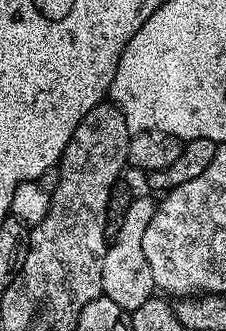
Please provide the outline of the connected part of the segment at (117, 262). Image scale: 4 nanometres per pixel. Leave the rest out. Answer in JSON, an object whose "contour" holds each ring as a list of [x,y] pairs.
{"contour":[[[147,195],[141,196],[140,199],[139,196],[132,198],[129,213],[125,213],[125,221],[121,225],[121,233],[117,233],[117,237],[108,242],[101,265],[103,295],[109,301],[121,305],[121,309],[128,313],[135,311],[137,305],[152,299],[156,290],[149,261],[145,261],[145,249],[141,249],[141,240],[145,238],[145,225],[149,225],[157,206],[156,200],[154,198],[151,200],[152,196]]]}

